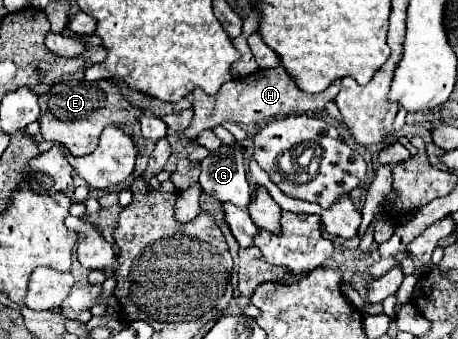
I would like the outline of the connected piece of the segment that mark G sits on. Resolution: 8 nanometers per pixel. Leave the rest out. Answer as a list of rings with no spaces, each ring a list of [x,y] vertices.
[[[222,144],[202,160],[200,188],[220,202],[232,202],[240,208],[248,206],[252,192],[246,180],[244,150],[240,144]]]

